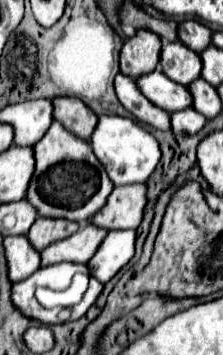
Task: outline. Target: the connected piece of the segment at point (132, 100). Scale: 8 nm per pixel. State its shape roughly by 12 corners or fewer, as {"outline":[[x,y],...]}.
{"outline":[[125,74],[115,76],[119,102],[139,122],[169,130],[169,114],[151,104]]}

